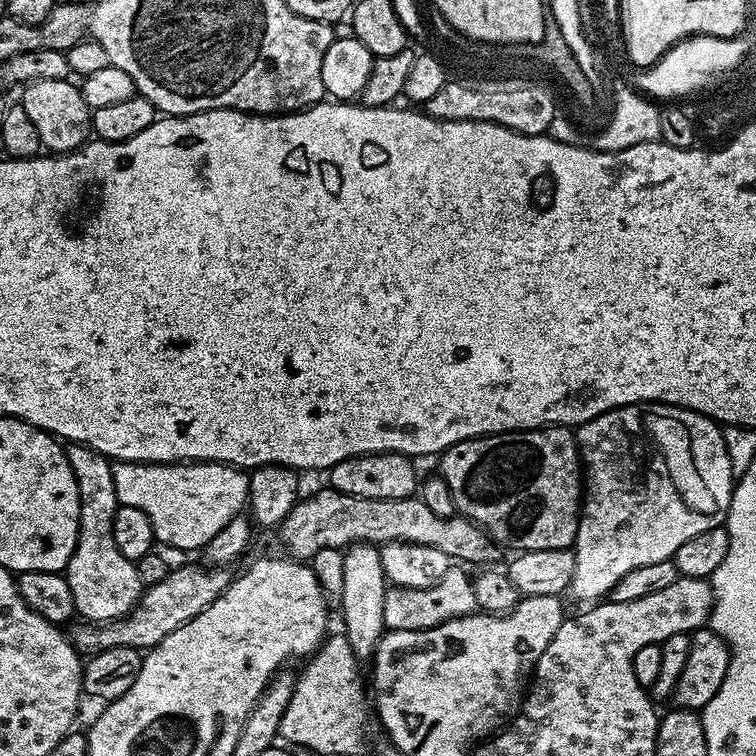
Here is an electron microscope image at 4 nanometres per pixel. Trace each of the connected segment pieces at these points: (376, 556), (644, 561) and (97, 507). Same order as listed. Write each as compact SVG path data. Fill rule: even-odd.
M353 544L344 552L342 562L342 594L338 597L338 604L344 611L343 635L348 637L350 646L360 662L371 661L376 644L386 631L384 622L384 593L386 591L386 581L382 570L382 558L380 549L375 544Z
M631 404L625 408L611 408L606 414L598 414L598 418L581 424L575 429L574 435L580 450L582 472L586 477L586 483L582 488L582 507L574 545L576 553L574 578L568 587L570 596L576 600L588 600L587 602L603 601L611 593L612 588L626 574L630 574L630 570L638 570L638 566L650 566L654 562L673 559L678 546L682 546L682 542L690 542L690 538L711 528L719 528L727 521L734 477L731 472L730 458L727 457L726 446L723 444L721 429L721 425L711 420L709 416L703 416L694 410L686 410L673 404Z
M68 444L66 451L80 495L80 529L76 549L66 569L70 590L74 590L74 606L88 622L121 620L136 607L146 586L138 578L135 563L128 560L114 543L112 531L118 507L116 476L112 473L114 464L108 457L84 444Z

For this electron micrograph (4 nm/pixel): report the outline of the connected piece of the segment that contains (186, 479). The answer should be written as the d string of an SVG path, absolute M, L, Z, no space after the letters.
M181 462L178 464L146 464L144 472L144 501L142 507L146 518L154 526L154 534L162 545L169 544L180 552L203 550L206 542L230 522L230 518L241 515L249 503L248 478L249 473L231 464L218 464L215 462Z

